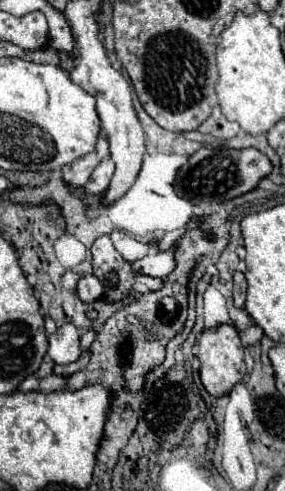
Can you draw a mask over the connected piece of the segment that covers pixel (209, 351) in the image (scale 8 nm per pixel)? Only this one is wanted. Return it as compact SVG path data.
M233 325L205 329L197 341L197 359L201 361L201 383L213 397L225 397L237 383L245 379L245 347Z

